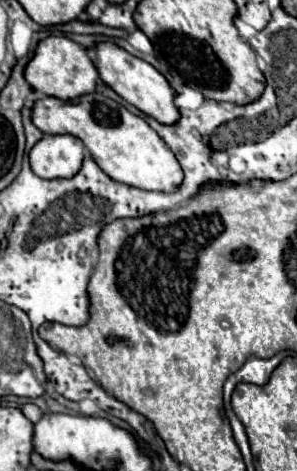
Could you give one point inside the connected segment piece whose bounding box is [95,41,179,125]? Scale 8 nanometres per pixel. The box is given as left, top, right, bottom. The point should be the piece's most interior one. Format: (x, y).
(139, 83)

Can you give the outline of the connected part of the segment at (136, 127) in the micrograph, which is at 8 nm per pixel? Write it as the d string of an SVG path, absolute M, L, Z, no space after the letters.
M87 93L75 101L61 101L57 97L37 99L31 119L43 133L69 133L79 137L97 165L119 183L145 191L175 191L183 181L181 165L163 139L141 117L133 115L103 93Z

